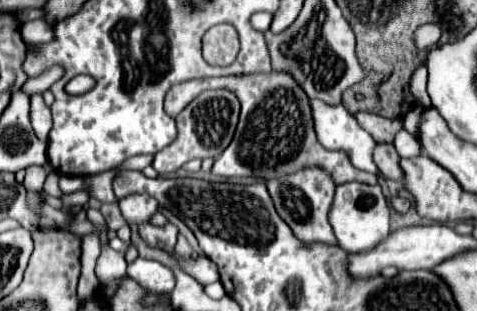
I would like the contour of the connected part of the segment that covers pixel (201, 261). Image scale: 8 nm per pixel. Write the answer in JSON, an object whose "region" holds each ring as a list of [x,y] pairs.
{"region":[[[173,254],[179,262],[181,262],[181,266],[183,266],[183,270],[187,272],[187,274],[191,274],[193,278],[197,278],[203,286],[207,286],[207,284],[213,284],[215,280],[219,280],[219,272],[217,272],[217,264],[213,264],[211,260],[207,260],[207,258],[197,258],[195,262],[183,262],[177,254]]]}

